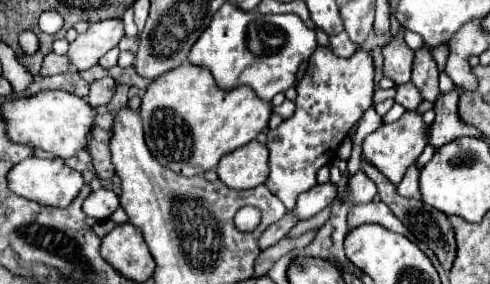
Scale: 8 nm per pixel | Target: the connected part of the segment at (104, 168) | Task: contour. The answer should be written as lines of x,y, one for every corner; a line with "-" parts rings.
98,125
92,127
92,133
88,135
88,153
92,157
92,165
98,173
100,179
112,179
114,177
114,167
110,161
110,131
100,129

